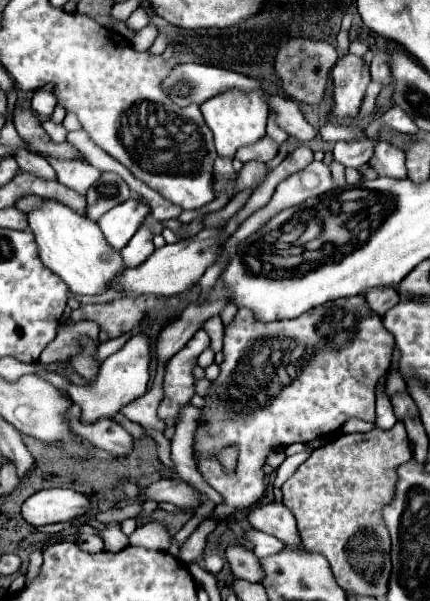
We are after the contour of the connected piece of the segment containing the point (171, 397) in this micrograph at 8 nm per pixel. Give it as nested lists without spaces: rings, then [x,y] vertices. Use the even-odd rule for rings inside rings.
[[[199,329],[190,343],[178,351],[166,367],[164,377],[164,401],[158,407],[158,415],[164,423],[174,425],[178,419],[180,409],[190,401],[194,395],[194,375],[192,367],[196,365],[198,355],[210,347],[210,337],[205,330]],[[192,343],[192,345],[190,345]]]

